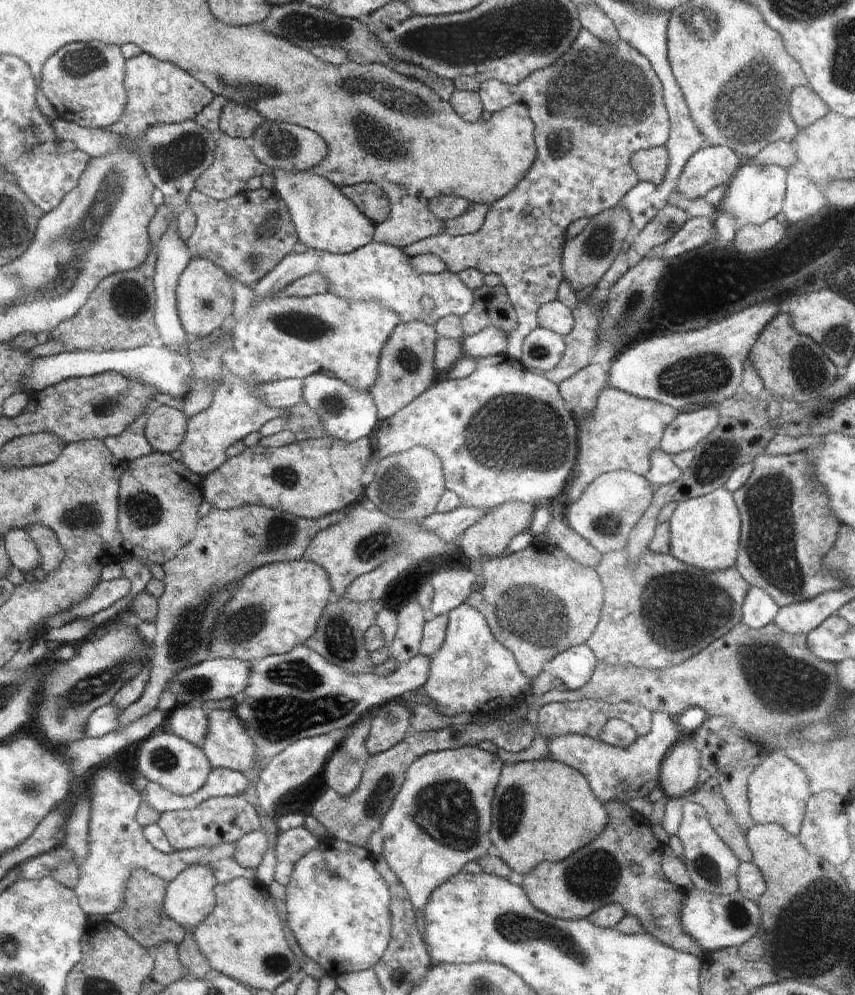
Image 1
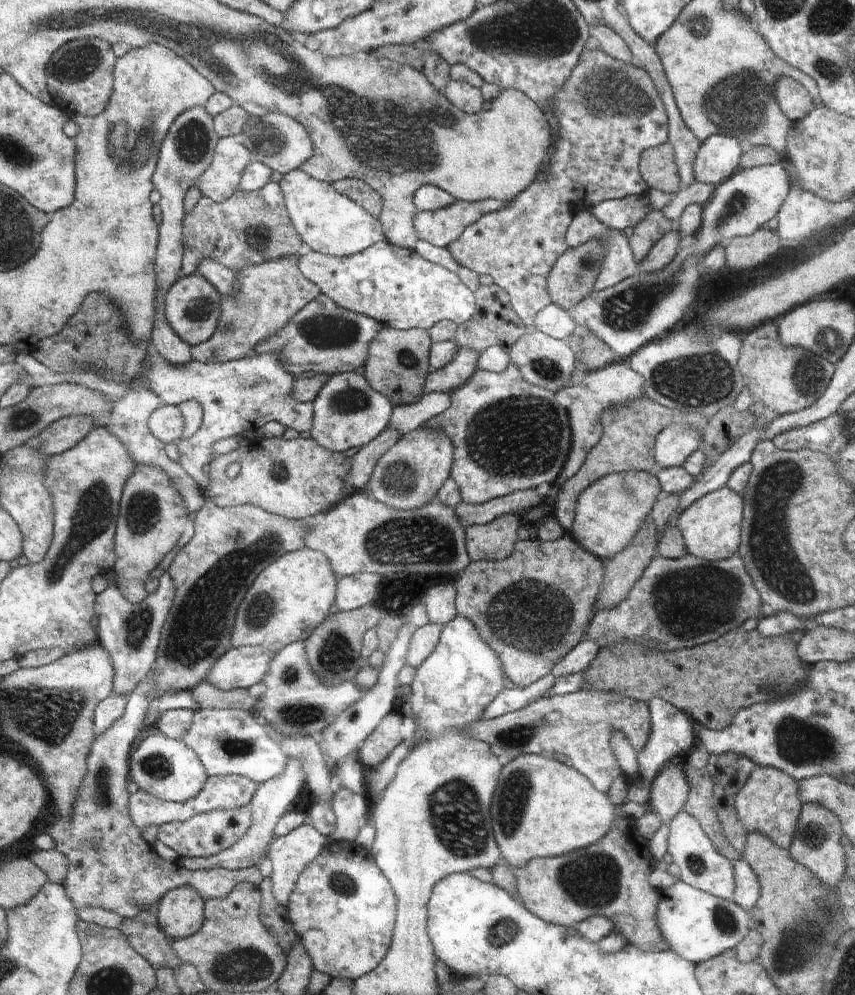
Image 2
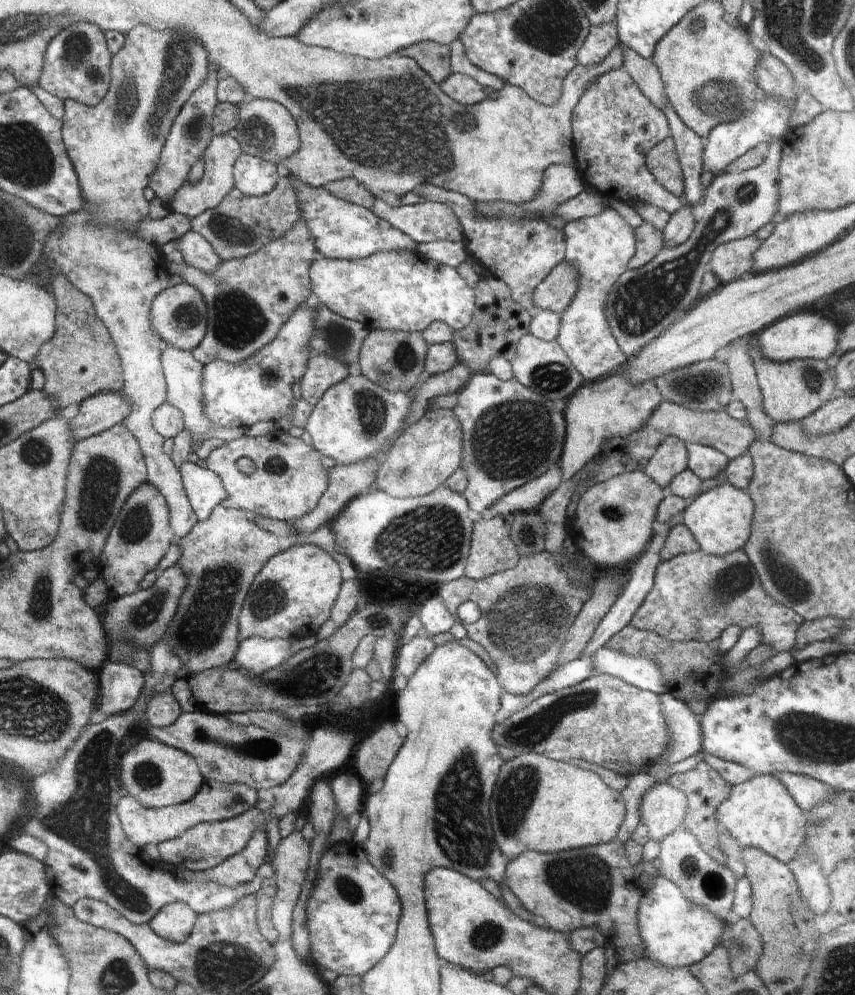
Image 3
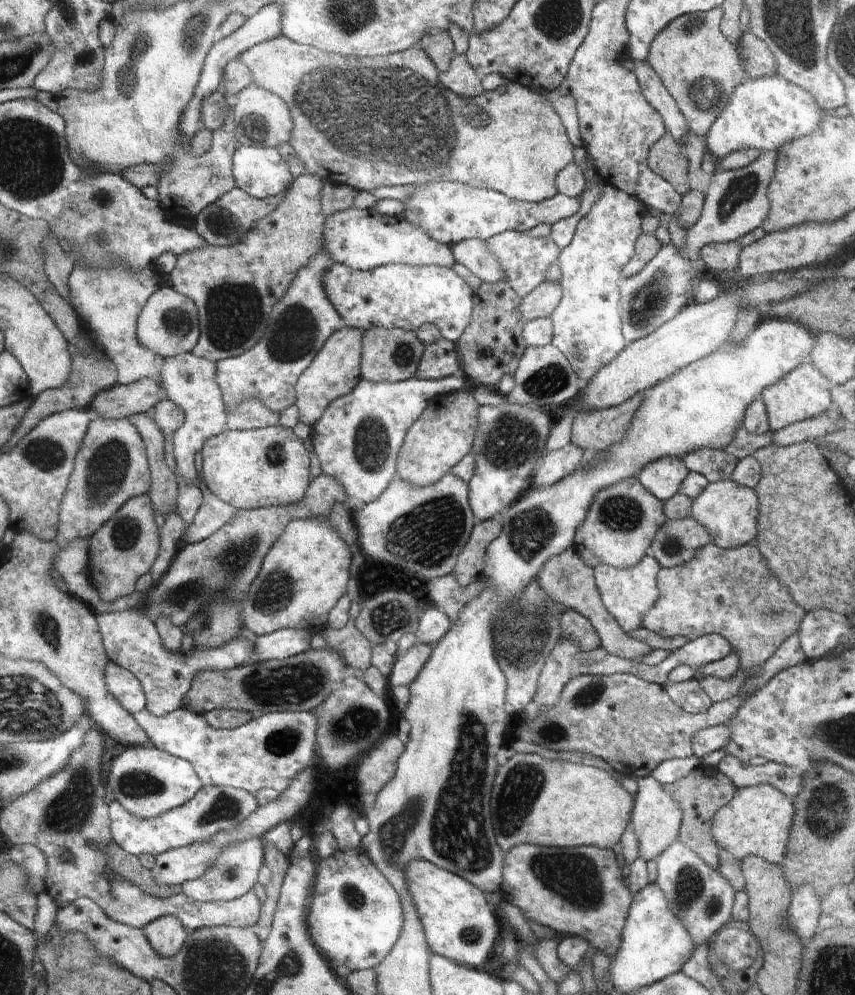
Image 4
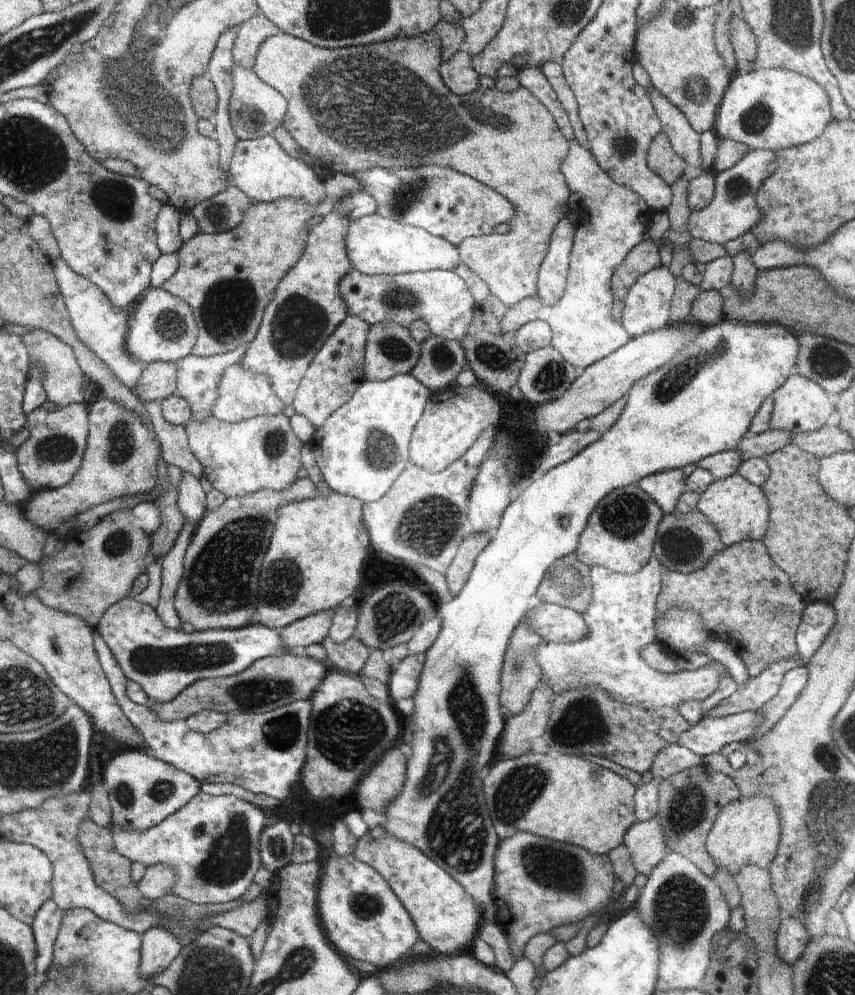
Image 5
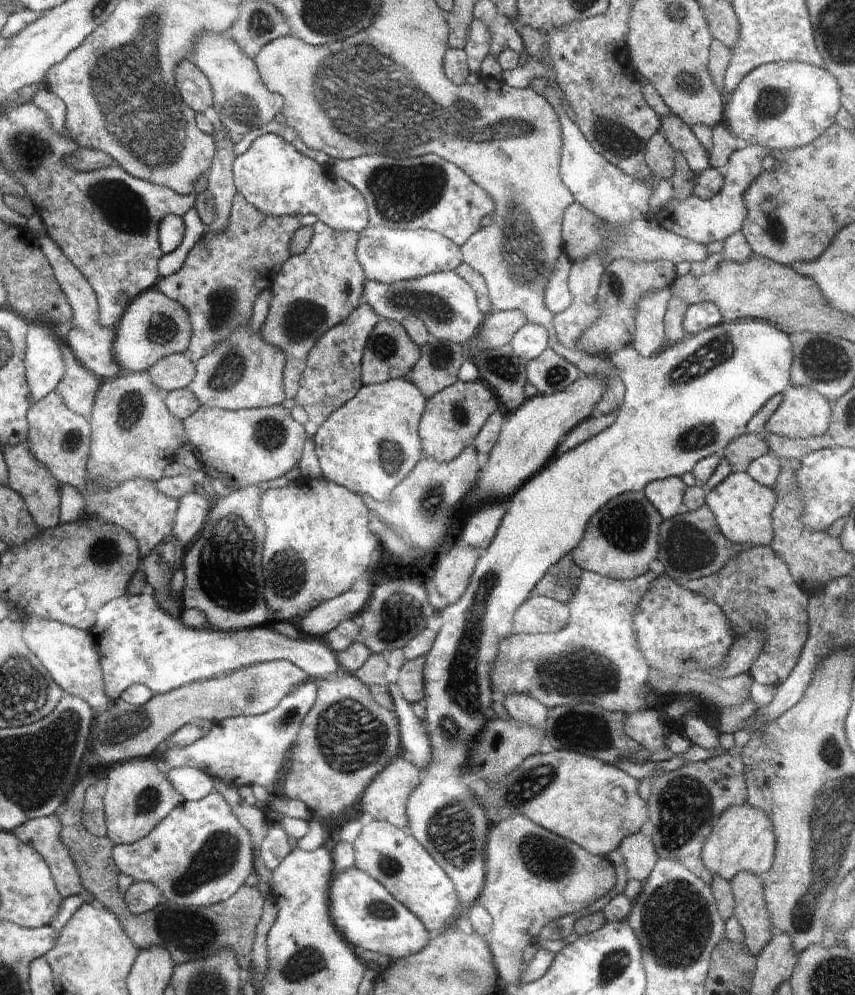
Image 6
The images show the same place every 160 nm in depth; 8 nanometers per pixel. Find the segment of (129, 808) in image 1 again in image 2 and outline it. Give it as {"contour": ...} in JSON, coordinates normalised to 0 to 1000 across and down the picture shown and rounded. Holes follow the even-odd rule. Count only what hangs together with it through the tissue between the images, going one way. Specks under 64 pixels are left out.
{"contour":[[[175,679],[151,697],[143,720],[109,744],[105,758],[101,763],[102,771],[97,787],[92,792],[83,822],[76,825],[73,821],[67,820],[61,827],[54,829],[49,834],[49,836],[58,838],[63,842],[65,853],[74,856],[74,859],[77,859],[77,862],[82,865],[77,882],[71,887],[75,889],[80,903],[90,914],[117,912],[135,917],[145,924],[151,924],[160,920],[166,914],[173,914],[182,919],[186,905],[195,896],[208,891],[227,891],[228,895],[232,895],[233,902],[241,907],[243,904],[258,904],[267,901],[267,897],[278,887],[288,885],[301,890],[308,884],[302,870],[275,875],[257,871],[226,875],[206,868],[206,866],[192,864],[185,860],[179,850],[166,840],[165,834],[158,831],[151,817],[152,798],[147,793],[147,789],[152,785],[152,750],[154,750],[157,742],[171,733],[170,718],[177,704],[182,702],[179,699],[182,694],[181,684]]]}

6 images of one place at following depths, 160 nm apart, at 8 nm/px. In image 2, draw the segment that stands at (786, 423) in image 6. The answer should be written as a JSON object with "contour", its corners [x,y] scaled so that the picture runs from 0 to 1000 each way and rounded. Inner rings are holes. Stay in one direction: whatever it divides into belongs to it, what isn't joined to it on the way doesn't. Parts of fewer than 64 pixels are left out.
{"contour":[[[903,323],[889,325],[875,333],[863,366],[871,390],[908,417],[927,415],[952,406],[964,396],[977,373],[977,367],[958,356],[937,348],[919,348]]]}

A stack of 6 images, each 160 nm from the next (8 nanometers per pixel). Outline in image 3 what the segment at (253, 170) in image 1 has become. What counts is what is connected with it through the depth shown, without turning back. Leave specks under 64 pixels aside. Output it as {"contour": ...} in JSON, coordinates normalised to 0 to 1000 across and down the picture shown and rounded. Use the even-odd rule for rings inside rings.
{"contour":[[[268,136],[249,137],[246,145],[240,149],[239,176],[229,187],[215,184],[205,195],[204,201],[198,207],[206,214],[213,214],[219,218],[235,216],[236,213],[253,209],[260,200],[275,188],[273,169],[278,158],[285,153],[278,142]]]}

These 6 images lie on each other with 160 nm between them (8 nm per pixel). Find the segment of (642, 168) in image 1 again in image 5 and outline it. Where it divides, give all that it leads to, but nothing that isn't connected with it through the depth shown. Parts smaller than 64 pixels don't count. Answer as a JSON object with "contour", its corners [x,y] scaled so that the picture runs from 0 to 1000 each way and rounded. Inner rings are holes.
{"contour":[[[777,133],[763,140],[757,153],[757,165],[781,187],[800,177],[800,169],[804,167],[801,161],[786,149],[781,136]]]}

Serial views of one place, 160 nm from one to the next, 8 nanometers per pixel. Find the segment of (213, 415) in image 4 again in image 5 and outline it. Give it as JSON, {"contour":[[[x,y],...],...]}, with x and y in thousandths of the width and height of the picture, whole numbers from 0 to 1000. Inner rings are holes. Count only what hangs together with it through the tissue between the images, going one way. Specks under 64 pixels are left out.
{"contour":[[[290,347],[281,348],[281,350],[261,357],[232,359],[222,356],[205,364],[206,368],[208,368],[208,392],[206,392],[205,397],[220,402],[225,412],[223,422],[232,424],[232,422],[239,422],[241,418],[249,418],[248,410],[250,410],[250,402],[255,400],[255,384],[260,380],[260,374],[264,374],[267,368],[280,365],[283,362]],[[214,474],[206,501],[216,525],[225,525],[225,527],[230,528],[241,514],[241,496],[233,481],[225,476]]]}

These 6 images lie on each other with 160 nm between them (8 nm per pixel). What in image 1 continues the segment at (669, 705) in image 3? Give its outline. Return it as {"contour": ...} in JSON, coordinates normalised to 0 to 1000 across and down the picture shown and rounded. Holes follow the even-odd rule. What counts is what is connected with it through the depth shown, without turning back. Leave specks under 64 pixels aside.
{"contour":[[[765,715],[761,719],[760,736],[747,740],[735,752],[719,751],[691,740],[662,737],[639,742],[642,762],[680,776],[704,808],[713,805],[735,806],[744,801],[756,802],[759,796],[771,791],[773,768],[779,757],[800,740],[791,722],[775,715]]]}

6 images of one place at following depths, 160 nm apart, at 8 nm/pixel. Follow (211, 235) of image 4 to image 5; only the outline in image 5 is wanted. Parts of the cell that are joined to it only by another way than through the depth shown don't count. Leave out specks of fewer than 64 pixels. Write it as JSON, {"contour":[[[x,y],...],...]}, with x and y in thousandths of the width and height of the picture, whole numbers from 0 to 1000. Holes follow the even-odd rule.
{"contour":[[[267,187],[256,195],[229,205],[223,213],[232,223],[233,234],[253,235],[281,225],[283,213],[292,205],[296,204],[278,189]]]}

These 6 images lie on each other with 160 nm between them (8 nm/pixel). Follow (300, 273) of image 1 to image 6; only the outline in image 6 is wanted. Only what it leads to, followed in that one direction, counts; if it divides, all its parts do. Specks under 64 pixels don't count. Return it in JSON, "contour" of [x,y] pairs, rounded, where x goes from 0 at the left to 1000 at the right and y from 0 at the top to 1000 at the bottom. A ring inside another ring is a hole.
{"contour":[[[532,272],[512,273],[463,285],[447,285],[428,281],[425,303],[437,310],[444,321],[468,325],[475,318],[483,317],[494,322],[501,335],[515,343],[543,347],[563,330],[567,322],[566,314],[559,308],[559,297],[554,289],[542,281]]]}

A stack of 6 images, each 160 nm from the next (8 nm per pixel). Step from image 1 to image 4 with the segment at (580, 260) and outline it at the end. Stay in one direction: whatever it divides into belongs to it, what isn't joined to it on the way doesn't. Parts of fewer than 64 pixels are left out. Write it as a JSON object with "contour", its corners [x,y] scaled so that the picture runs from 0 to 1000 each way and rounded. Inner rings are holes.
{"contour":[[[634,283],[623,293],[611,299],[606,316],[613,324],[643,319],[656,298],[657,289],[653,283]]]}

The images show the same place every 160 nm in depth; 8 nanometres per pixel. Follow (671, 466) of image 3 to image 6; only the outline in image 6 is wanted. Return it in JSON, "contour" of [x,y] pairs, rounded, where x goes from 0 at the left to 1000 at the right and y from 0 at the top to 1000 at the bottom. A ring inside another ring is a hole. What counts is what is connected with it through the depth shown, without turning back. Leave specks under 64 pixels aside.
{"contour":[[[786,479],[765,483],[751,494],[775,522],[786,522],[799,515],[802,490],[795,479]]]}

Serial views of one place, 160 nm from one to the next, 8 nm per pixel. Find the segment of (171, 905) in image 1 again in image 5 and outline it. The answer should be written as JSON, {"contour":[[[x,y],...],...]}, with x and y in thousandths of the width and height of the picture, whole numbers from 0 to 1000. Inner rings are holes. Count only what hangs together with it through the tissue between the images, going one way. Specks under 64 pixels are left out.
{"contour":[[[185,930],[174,933],[165,942],[163,980],[174,984],[193,976],[212,954],[209,945],[198,935]]]}

